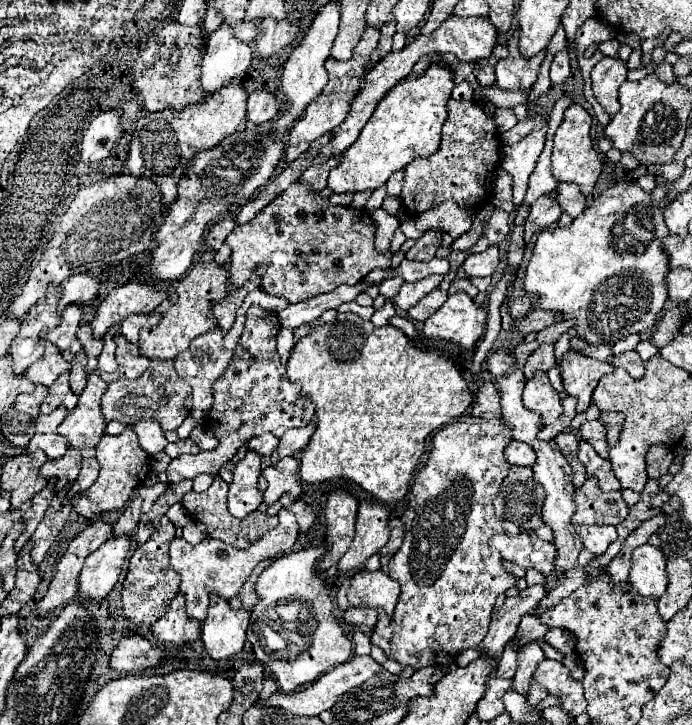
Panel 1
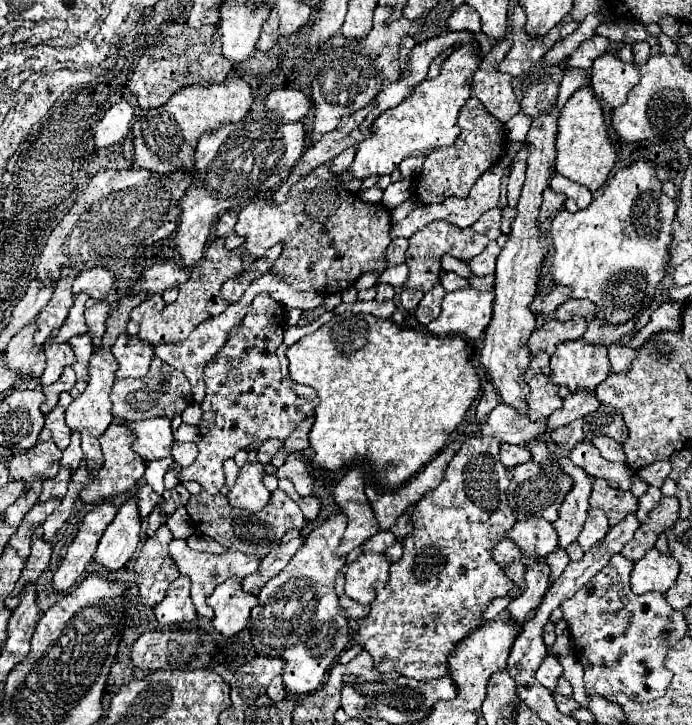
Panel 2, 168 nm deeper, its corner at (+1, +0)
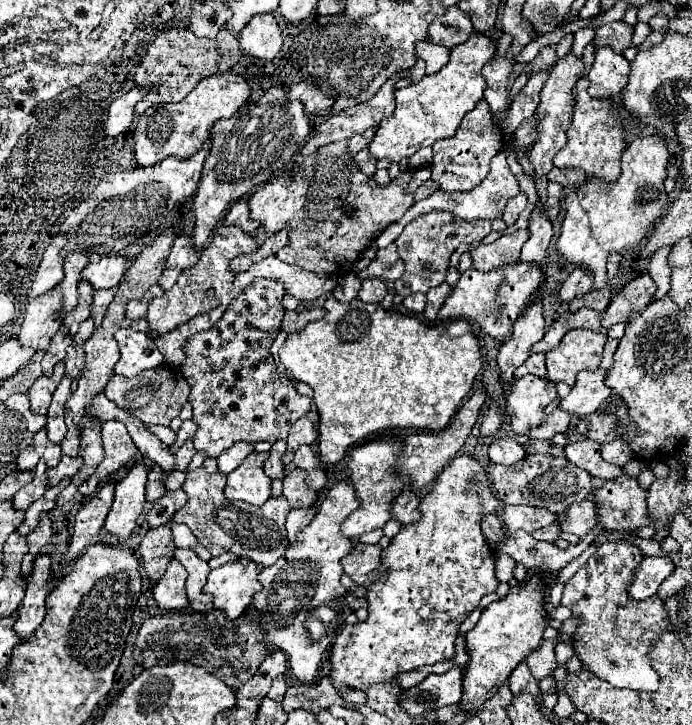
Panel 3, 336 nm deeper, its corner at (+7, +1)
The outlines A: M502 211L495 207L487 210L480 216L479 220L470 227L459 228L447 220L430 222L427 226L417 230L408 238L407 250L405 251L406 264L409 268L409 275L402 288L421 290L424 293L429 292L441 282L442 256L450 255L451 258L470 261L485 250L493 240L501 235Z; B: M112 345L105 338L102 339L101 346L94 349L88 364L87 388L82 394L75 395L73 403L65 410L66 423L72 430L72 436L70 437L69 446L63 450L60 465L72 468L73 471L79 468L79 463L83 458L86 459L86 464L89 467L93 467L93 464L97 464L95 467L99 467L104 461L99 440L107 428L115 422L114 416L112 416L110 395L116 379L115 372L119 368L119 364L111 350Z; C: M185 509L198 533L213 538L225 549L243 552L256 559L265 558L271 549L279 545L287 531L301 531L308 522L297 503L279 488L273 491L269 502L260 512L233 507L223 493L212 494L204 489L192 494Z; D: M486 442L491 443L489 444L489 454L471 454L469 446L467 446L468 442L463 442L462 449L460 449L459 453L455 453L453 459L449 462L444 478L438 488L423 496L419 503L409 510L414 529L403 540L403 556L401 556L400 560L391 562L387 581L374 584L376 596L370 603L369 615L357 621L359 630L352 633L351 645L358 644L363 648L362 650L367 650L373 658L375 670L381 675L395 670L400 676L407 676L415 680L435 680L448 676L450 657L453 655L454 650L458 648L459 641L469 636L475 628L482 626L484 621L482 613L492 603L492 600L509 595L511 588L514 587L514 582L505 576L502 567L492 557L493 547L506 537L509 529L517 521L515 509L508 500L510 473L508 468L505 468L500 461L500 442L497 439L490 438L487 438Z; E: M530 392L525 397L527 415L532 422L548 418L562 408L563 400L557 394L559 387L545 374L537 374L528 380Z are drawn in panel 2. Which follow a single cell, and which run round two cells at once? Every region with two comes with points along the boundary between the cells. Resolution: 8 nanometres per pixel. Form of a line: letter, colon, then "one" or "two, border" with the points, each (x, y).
A: one
B: two, border (72, 431), (76, 430), (79, 433), (80, 448), (84, 457)
C: one
D: one
E: one

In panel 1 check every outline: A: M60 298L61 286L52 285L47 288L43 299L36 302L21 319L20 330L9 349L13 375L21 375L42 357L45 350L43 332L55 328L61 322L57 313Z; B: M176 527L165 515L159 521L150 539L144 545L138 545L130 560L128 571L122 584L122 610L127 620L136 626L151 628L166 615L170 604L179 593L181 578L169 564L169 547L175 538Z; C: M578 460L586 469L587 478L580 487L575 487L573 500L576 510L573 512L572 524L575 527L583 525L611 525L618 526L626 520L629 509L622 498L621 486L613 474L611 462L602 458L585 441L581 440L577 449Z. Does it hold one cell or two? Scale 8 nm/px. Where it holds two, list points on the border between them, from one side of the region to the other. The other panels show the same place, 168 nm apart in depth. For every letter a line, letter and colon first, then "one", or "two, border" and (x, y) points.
A: one
B: one
C: two, border (587, 477), (595, 477), (597, 485), (604, 491), (620, 491)

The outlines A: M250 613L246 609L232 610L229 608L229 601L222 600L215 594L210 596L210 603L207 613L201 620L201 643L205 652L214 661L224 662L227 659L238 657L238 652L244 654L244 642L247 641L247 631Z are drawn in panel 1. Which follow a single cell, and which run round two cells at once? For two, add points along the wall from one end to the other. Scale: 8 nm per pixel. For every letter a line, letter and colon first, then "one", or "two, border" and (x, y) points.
A: one

